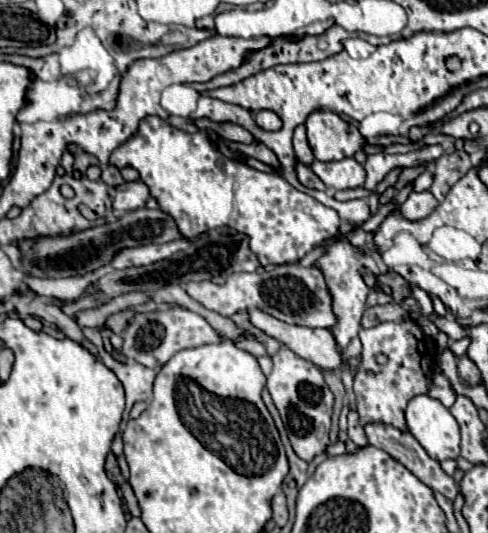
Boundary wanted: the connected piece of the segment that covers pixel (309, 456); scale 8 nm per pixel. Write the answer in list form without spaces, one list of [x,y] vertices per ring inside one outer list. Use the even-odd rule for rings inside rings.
[[[281,347],[273,357],[273,371],[267,377],[267,389],[273,397],[273,403],[285,423],[293,451],[303,461],[313,461],[313,457],[327,451],[331,445],[331,411],[333,411],[333,393],[323,377],[323,371],[305,359],[299,359],[291,349]]]

